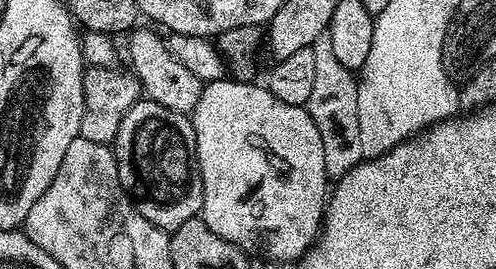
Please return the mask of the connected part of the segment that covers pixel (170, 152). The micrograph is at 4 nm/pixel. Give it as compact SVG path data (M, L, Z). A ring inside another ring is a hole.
M138 100L127 112L127 116L123 116L123 124L119 124L119 132L115 132L111 149L115 156L121 186L136 199L137 211L148 222L155 224L160 230L172 232L179 228L179 224L200 215L203 204L203 180L197 163L197 141L193 124L186 115L171 112L171 108L163 108L163 104Z

